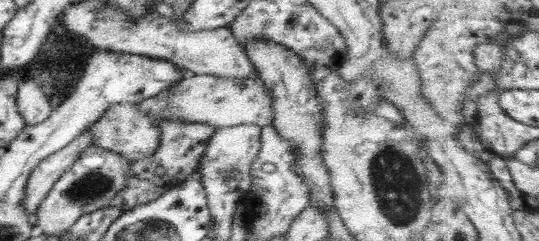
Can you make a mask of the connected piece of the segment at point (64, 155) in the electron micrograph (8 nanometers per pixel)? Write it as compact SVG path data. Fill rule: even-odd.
M89 129L83 131L75 140L72 140L65 148L49 155L43 159L28 175L24 196L24 209L33 216L35 211L40 207L41 201L46 197L46 194L54 187L54 184L61 180L62 175L76 161L76 158L90 146L94 145L94 138Z

